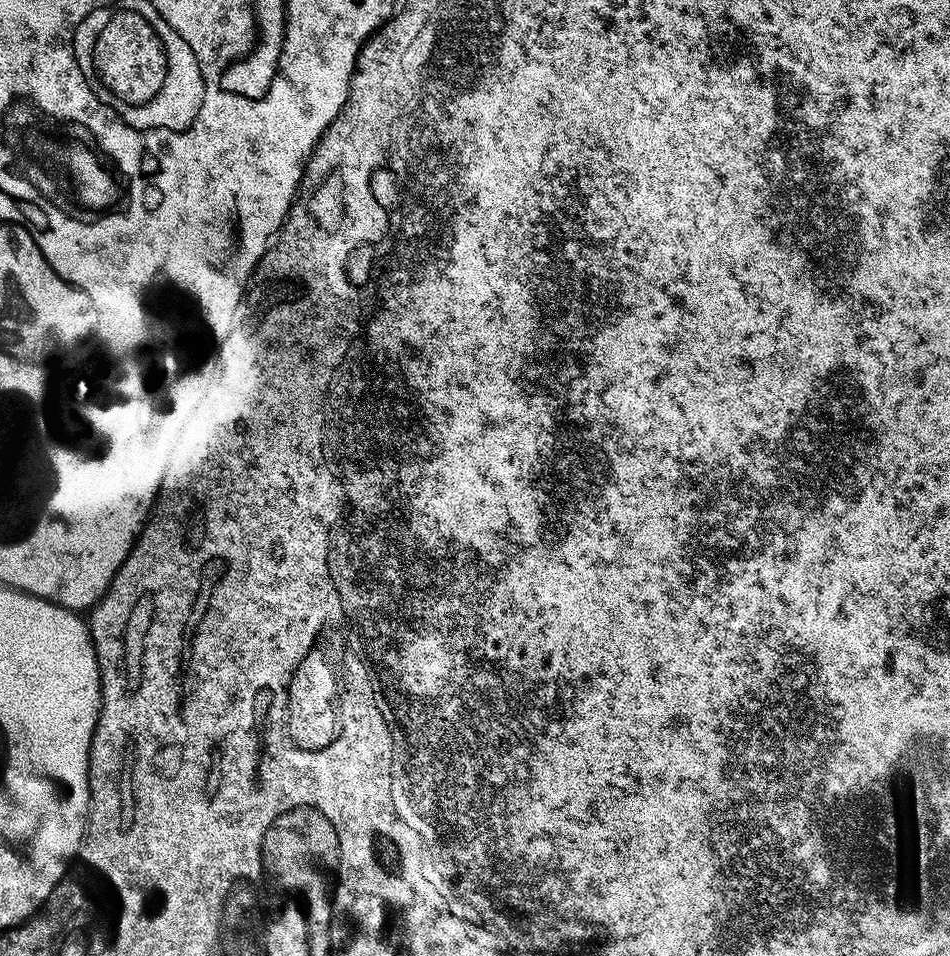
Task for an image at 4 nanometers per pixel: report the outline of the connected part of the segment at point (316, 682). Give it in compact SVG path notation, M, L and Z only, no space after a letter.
M321 647L308 652L299 663L298 670L292 675L288 686L288 724L291 741L299 749L316 752L330 744L338 731L338 672L328 662Z

